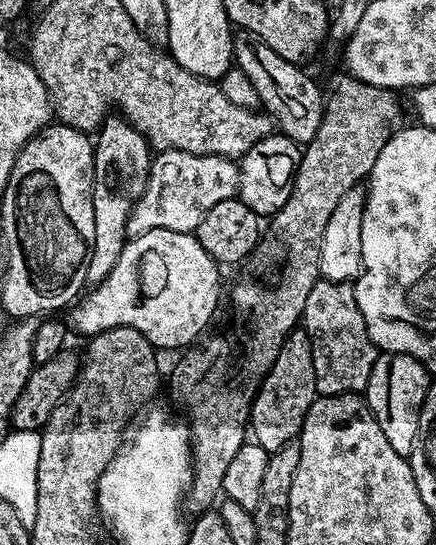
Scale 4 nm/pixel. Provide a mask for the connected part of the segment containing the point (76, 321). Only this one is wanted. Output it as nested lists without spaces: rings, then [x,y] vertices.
[[[152,229],[148,233],[127,238],[120,258],[116,265],[112,265],[112,273],[108,273],[104,281],[93,284],[77,300],[76,305],[69,308],[69,330],[73,334],[75,331],[78,335],[93,337],[108,329],[131,327],[136,329],[136,333],[144,333],[144,337],[148,337],[154,348],[163,352],[189,348],[203,338],[202,330],[209,325],[210,318],[218,307],[218,298],[221,295],[223,298],[222,275],[218,271],[221,271],[218,262],[208,254],[204,245],[200,245],[197,234],[189,231]]]

